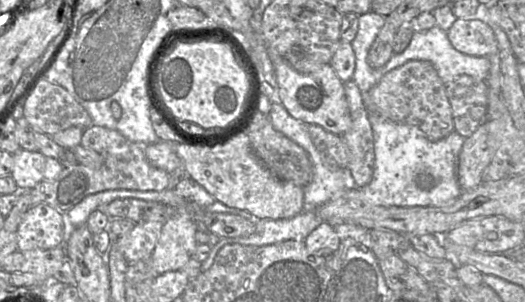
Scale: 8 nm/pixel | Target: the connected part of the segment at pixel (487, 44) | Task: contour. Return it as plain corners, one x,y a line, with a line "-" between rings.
482,16
457,18
447,30
447,36
456,50
467,55
489,57
497,52
495,32

